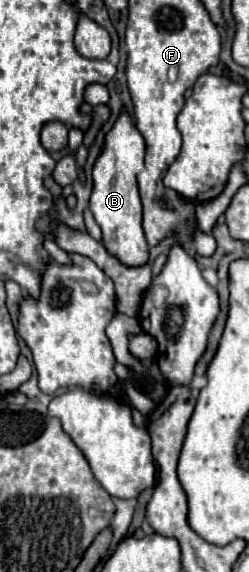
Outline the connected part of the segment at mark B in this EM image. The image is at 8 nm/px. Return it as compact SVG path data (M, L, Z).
M122 109L116 123L106 133L102 153L92 169L94 187L90 195L90 211L102 229L104 247L130 267L142 265L148 259L148 243L142 231L142 203L136 185L136 175L144 167L144 151L144 139L136 129L132 115Z

